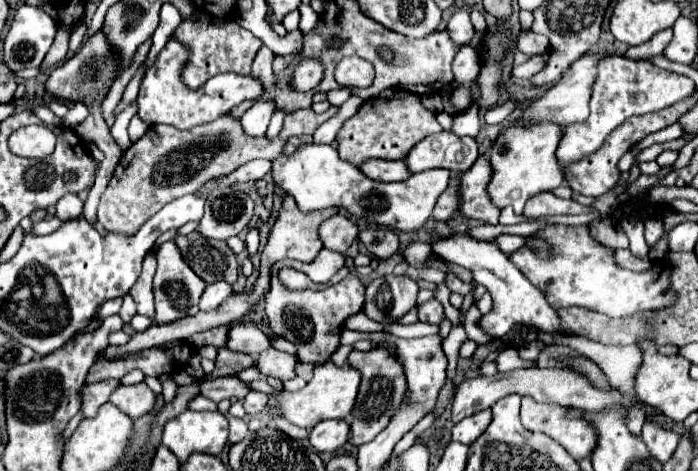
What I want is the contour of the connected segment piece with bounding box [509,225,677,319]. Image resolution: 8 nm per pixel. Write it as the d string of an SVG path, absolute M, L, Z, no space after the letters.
M547 225L533 233L551 245L549 257L539 257L527 245L511 253L511 261L517 269L535 285L541 287L553 309L561 307L585 307L607 317L631 317L641 311L659 311L671 307L677 301L677 293L671 289L671 267L667 259L651 261L647 271L629 271L617 265L615 249L601 245L589 233L589 225Z

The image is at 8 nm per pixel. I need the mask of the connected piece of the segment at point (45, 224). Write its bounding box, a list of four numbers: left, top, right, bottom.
[31,217,61,235]

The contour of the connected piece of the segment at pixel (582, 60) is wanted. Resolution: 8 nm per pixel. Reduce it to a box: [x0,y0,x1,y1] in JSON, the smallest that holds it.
[521,53,613,127]

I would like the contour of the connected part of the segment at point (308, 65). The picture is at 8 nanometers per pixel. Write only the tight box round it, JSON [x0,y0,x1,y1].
[291,57,325,91]

